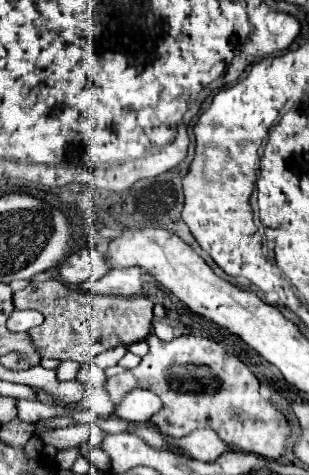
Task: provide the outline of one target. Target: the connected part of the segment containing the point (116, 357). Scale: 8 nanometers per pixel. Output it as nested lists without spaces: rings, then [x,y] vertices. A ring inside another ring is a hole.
[[[119,346],[100,353],[93,359],[93,361],[95,361],[94,363],[96,365],[100,363],[100,368],[106,369],[110,366],[116,365],[127,351],[128,349],[124,348],[124,346]]]

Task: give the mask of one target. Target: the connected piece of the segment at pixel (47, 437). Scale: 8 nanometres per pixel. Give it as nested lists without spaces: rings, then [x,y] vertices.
[[[68,426],[60,430],[44,430],[40,434],[40,440],[44,444],[50,444],[58,450],[70,448],[70,446],[80,446],[90,438],[90,426]]]

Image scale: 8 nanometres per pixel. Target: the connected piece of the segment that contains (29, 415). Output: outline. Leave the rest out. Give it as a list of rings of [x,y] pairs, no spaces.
[[[18,400],[18,418],[24,422],[38,422],[42,418],[58,416],[56,408],[46,408],[48,404],[40,402],[28,402],[28,400]]]

